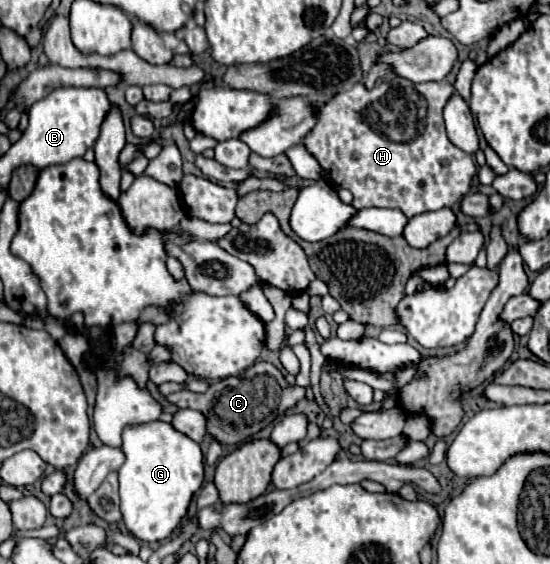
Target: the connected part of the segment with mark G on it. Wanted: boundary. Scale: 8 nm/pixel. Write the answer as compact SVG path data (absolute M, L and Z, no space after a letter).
M153 420L127 426L121 450L125 452L125 462L119 468L119 494L127 530L143 542L169 538L187 514L189 502L203 482L203 454L199 444L175 430L173 424Z

